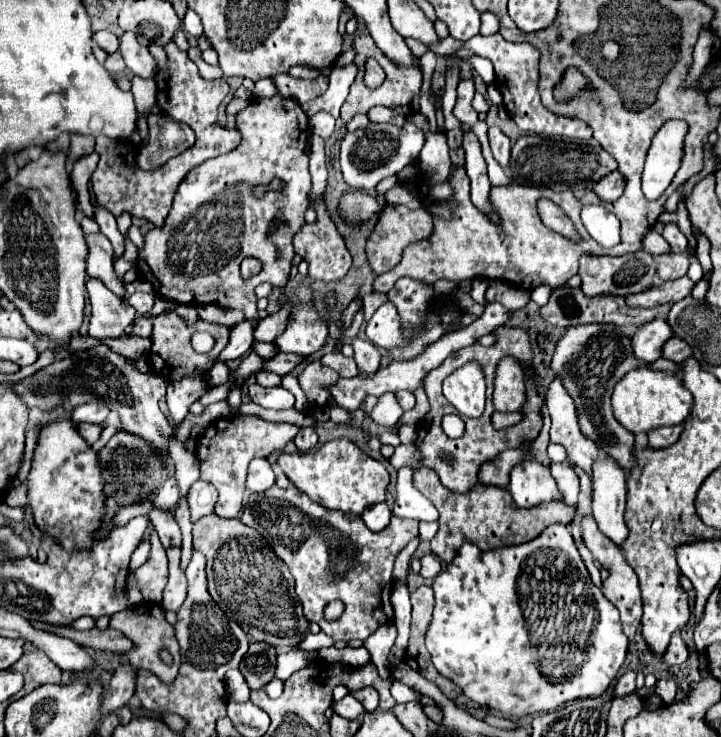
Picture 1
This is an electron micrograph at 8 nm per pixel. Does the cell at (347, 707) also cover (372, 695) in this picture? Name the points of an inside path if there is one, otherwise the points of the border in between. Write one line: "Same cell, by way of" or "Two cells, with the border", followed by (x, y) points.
Two cells, with the border (353, 693), (353, 695), (362, 703), (365, 712)

